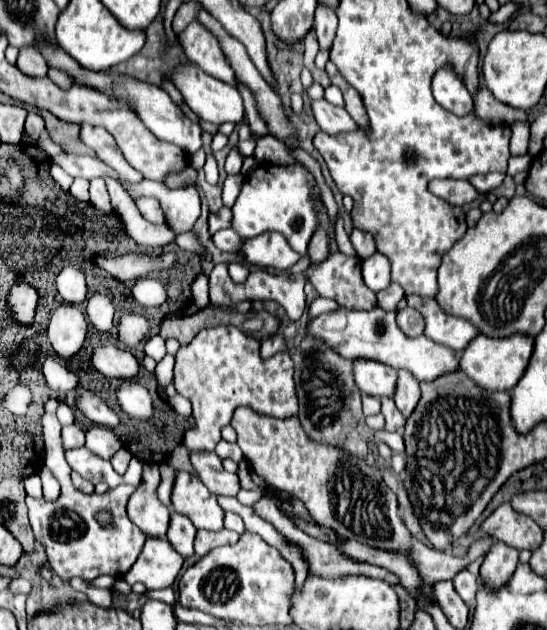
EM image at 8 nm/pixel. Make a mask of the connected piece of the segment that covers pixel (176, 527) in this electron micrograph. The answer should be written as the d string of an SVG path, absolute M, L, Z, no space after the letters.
M171 512L167 540L183 558L191 558L195 554L193 552L193 538L195 538L195 526L189 522L189 518L183 518L183 514Z

